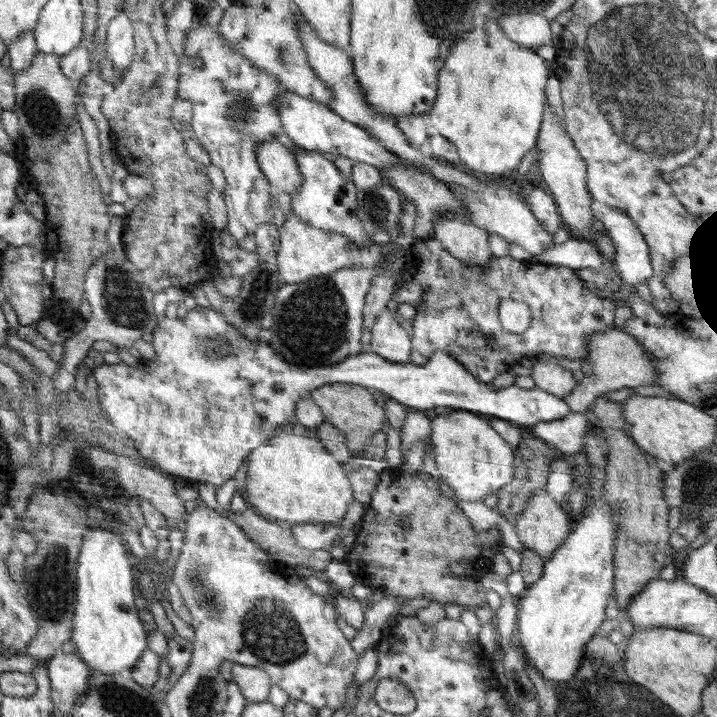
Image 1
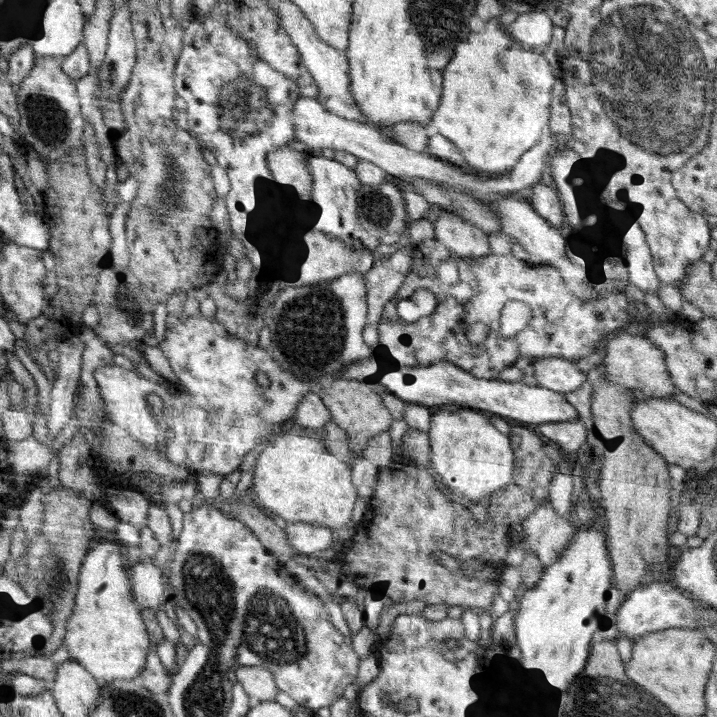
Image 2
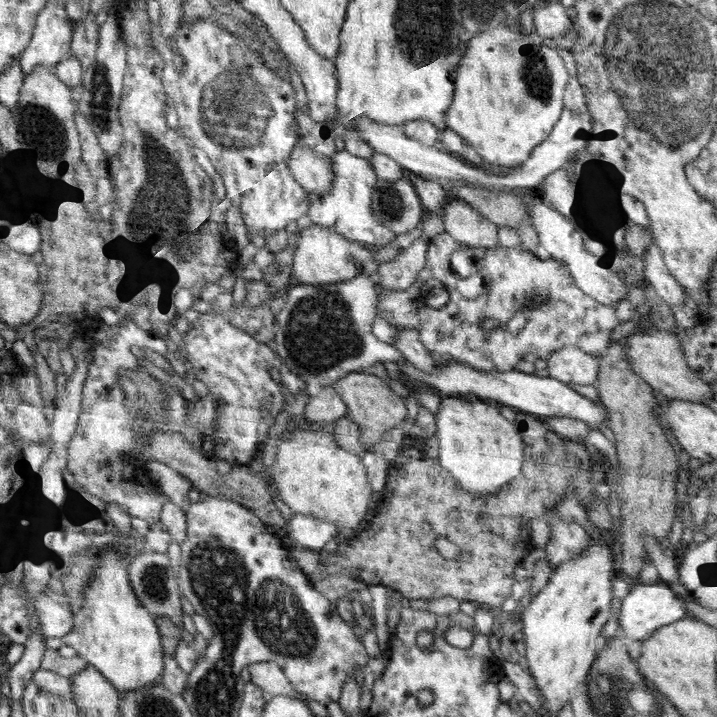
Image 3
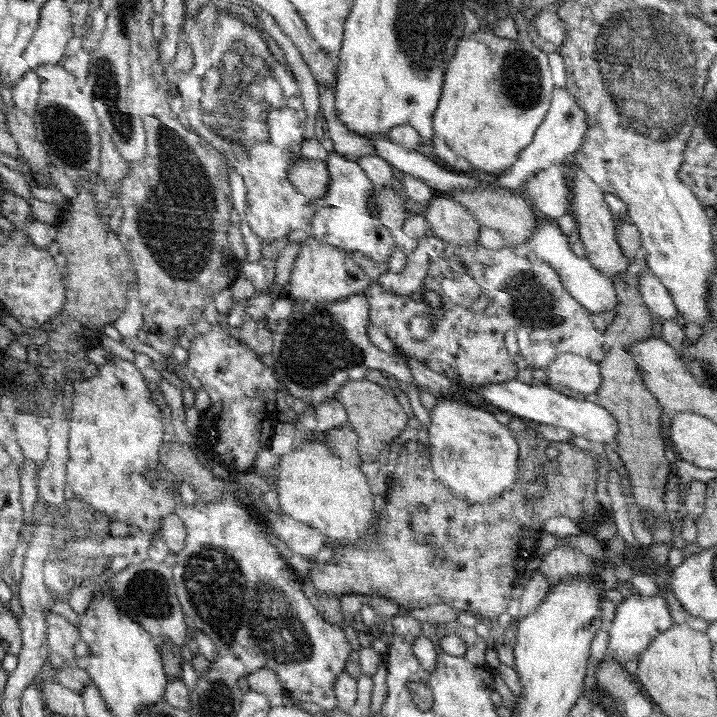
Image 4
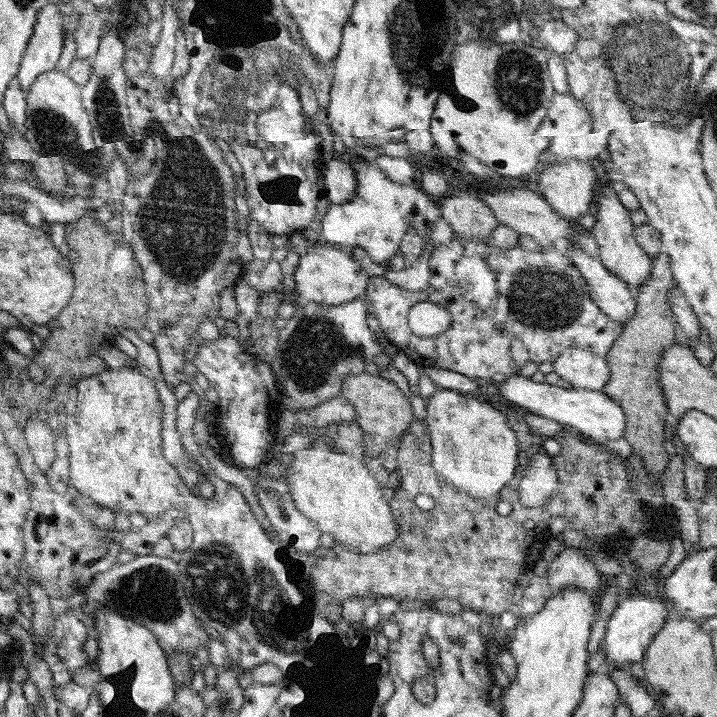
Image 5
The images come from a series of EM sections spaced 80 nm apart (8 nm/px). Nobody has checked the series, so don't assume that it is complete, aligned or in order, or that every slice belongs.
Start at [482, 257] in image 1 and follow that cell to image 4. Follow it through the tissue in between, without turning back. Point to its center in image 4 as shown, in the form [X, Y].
[448, 220]

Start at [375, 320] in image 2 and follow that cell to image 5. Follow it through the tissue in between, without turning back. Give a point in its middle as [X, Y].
[416, 278]

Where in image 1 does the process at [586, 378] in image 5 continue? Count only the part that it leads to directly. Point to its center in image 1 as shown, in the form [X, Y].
[557, 380]

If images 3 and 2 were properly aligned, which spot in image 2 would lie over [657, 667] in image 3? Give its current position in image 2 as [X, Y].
[647, 673]

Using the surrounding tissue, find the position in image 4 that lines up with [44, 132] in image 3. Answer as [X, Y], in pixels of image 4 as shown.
[60, 129]

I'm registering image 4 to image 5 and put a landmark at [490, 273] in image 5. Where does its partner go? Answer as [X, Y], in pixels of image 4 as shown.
[474, 271]

